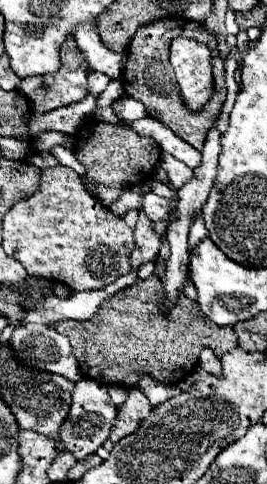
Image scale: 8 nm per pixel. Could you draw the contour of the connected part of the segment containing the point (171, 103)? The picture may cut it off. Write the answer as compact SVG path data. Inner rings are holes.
M162 19L162 21L154 21L152 25L140 27L128 47L126 53L126 67L124 67L124 93L128 97L134 97L138 101L142 101L150 113L150 117L166 123L178 137L182 137L184 141L188 141L192 147L202 149L202 143L206 139L206 131L212 127L214 119L218 117L222 103L226 99L226 83L224 83L224 63L220 59L220 55L212 55L212 77L214 77L214 95L210 97L210 101L200 109L200 111L190 111L186 109L182 97L180 97L180 89L178 83L174 81L174 73L172 73L172 65L168 61L168 47L172 43L174 37L190 37L196 41L204 41L210 45L212 51L216 51L210 41L210 33L206 33L206 29L202 25L196 25L192 21L184 21L184 19Z

